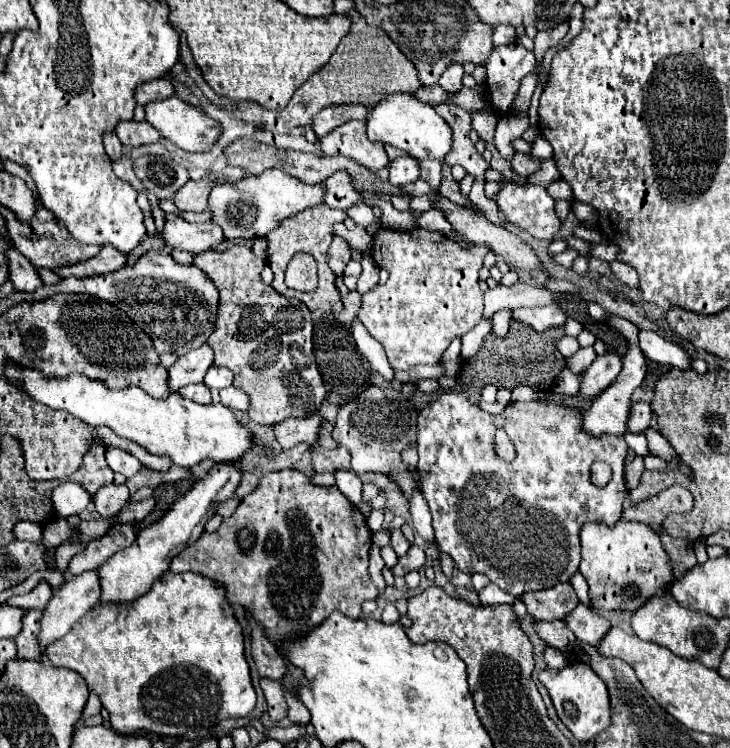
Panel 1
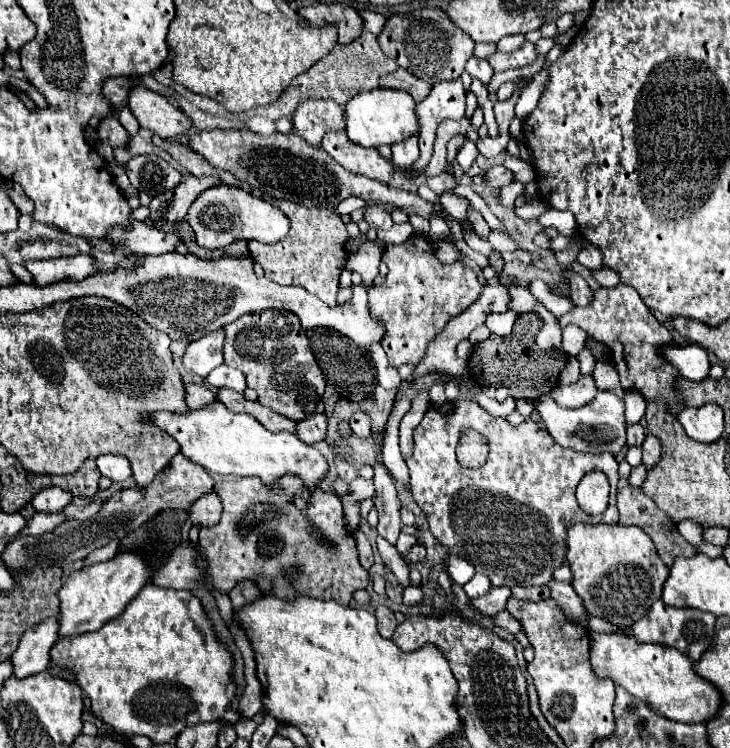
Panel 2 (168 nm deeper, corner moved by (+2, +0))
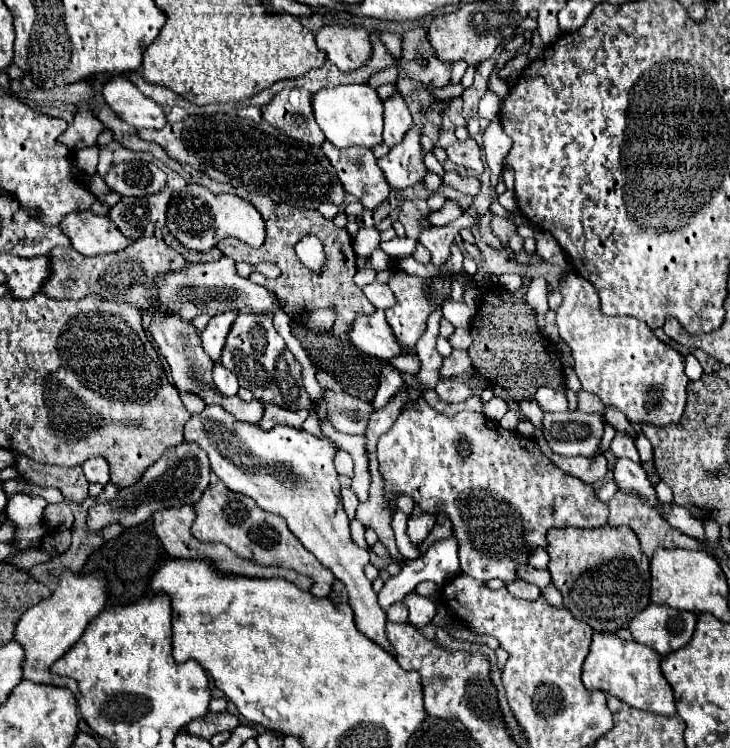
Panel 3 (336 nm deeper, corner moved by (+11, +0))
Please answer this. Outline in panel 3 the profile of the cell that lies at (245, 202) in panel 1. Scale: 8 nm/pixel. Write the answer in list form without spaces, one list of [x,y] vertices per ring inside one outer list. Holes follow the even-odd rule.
[[[187,184],[183,190],[173,192],[167,214],[167,228],[181,242],[181,246],[195,252],[207,252],[227,236],[235,236],[251,248],[259,248],[265,240],[263,218],[251,202],[241,200],[235,194],[213,194],[209,188],[199,184]]]

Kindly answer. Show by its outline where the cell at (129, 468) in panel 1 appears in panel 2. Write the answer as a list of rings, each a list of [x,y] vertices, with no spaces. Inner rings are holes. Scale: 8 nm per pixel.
[[[100,456],[96,460],[96,466],[102,476],[110,478],[112,482],[122,482],[132,476],[130,462],[124,456]]]

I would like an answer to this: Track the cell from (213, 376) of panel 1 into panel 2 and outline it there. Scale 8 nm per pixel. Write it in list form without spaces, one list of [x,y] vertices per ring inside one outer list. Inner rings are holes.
[[[226,364],[214,368],[206,378],[208,378],[210,386],[214,386],[214,388],[232,388],[236,392],[246,390],[246,382],[244,382],[242,372],[236,370],[236,368],[230,368]]]

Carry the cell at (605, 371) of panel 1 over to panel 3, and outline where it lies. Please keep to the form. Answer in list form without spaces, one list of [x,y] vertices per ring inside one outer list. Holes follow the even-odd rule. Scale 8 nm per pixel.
[[[539,388],[535,394],[535,400],[539,408],[549,410],[549,412],[565,412],[569,408],[569,402],[563,392],[553,390],[553,388]]]

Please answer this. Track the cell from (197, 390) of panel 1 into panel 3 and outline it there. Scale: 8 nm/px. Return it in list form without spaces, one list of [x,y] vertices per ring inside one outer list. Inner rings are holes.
[[[181,394],[181,400],[183,400],[183,404],[185,404],[185,408],[191,412],[191,414],[199,414],[203,408],[205,408],[205,402],[197,396],[197,394]]]

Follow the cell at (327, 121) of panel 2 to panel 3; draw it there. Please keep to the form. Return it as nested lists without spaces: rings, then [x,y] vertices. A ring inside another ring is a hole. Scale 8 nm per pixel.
[[[285,88],[265,106],[263,120],[295,140],[321,146],[325,142],[325,134],[317,128],[317,122],[313,120],[311,98],[313,96],[305,90]]]

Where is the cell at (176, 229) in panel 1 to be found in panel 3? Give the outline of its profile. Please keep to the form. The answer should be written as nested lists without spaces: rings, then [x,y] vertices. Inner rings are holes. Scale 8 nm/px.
[[[73,212],[71,216],[65,216],[59,226],[71,238],[73,248],[85,256],[121,252],[135,242],[123,236],[109,218],[97,214]]]

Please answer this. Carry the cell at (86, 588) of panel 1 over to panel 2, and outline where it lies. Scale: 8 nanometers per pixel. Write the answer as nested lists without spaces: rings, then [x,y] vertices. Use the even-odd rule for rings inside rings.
[[[50,618],[34,628],[28,628],[16,648],[16,652],[10,656],[14,676],[26,678],[32,674],[38,674],[46,670],[50,658],[50,648],[58,640],[58,618]]]

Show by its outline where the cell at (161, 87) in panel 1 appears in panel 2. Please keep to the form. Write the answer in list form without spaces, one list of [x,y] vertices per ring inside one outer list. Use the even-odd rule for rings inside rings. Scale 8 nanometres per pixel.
[[[116,76],[116,78],[108,78],[102,84],[102,96],[110,102],[110,106],[114,108],[122,108],[126,104],[126,96],[130,92],[130,80],[124,76]]]

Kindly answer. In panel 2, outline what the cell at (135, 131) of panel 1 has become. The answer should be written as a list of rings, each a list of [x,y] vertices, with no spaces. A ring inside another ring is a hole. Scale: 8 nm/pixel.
[[[106,116],[104,120],[100,120],[100,124],[98,124],[98,136],[100,136],[100,140],[104,144],[110,144],[112,148],[128,144],[128,140],[130,140],[128,132],[122,128],[122,124],[118,122],[118,118],[114,118],[114,116]]]

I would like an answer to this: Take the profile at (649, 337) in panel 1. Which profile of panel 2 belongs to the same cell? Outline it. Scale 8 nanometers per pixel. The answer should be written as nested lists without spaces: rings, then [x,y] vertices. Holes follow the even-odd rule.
[[[666,346],[664,348],[666,358],[680,370],[680,374],[686,380],[692,382],[700,382],[704,378],[708,378],[710,372],[710,360],[708,360],[708,352],[700,346]]]

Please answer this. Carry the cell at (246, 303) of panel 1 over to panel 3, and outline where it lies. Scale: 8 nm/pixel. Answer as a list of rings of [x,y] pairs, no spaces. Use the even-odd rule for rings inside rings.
[[[265,314],[237,316],[237,320],[233,322],[227,334],[225,348],[221,354],[221,364],[231,372],[235,372],[235,376],[239,378],[239,386],[251,390],[257,400],[269,400],[269,404],[281,404],[281,408],[289,408],[289,410],[305,408],[309,412],[305,430],[313,436],[321,436],[315,406],[303,386],[303,368],[285,346],[285,340],[277,334],[271,316]]]

